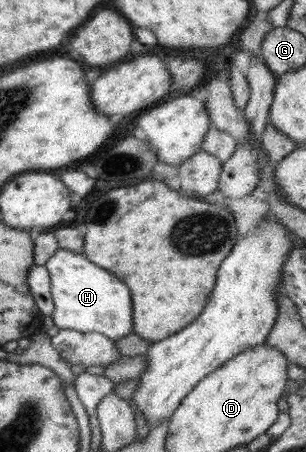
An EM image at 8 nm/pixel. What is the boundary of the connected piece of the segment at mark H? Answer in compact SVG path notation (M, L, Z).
M61 248L53 253L44 266L50 273L54 325L82 332L99 332L115 341L133 332L131 293L123 281L91 263L84 254Z

